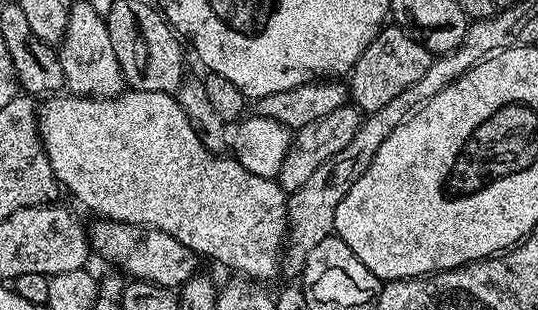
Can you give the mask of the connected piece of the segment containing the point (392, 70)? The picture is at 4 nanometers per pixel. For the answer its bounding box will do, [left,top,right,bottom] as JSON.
[348,25,431,113]

